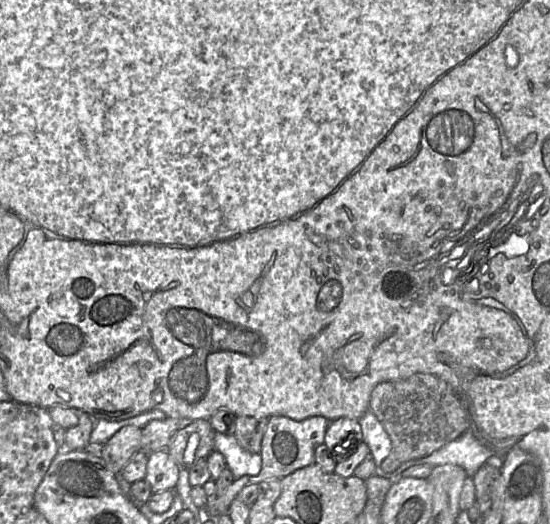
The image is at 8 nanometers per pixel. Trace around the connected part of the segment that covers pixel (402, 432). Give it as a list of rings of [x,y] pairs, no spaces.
[[[427,373],[379,383],[371,393],[369,410],[391,439],[392,450],[381,464],[381,469],[386,473],[394,472],[406,461],[432,454],[470,430],[469,412],[453,388]]]

